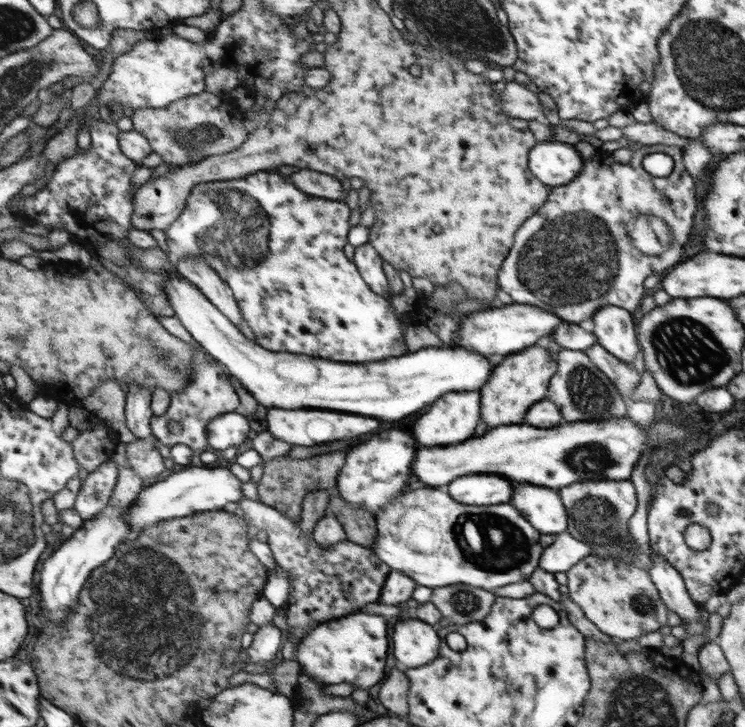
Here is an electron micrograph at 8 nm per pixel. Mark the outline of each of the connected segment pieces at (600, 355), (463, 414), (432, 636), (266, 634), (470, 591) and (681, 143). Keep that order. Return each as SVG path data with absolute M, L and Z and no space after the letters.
M600 344L585 350L590 360L612 381L621 396L632 396L642 376L629 363L622 362Z
M470 391L446 394L446 398L440 398L438 402L434 402L434 406L430 406L430 410L414 422L414 438L422 446L448 446L448 444L458 444L471 439L480 422L478 393L479 391Z
M418 617L394 626L394 658L406 668L418 668L440 656L442 639L438 628Z
M274 622L268 627L262 627L255 635L255 640L247 649L252 664L268 664L280 656L282 634Z
M467 584L448 585L432 589L431 602L454 624L481 621L490 613L496 595Z
M654 121L650 123L631 123L622 128L623 135L630 142L636 142L637 147L662 144L665 146L678 146L686 149L692 142L690 137L682 137L665 129Z

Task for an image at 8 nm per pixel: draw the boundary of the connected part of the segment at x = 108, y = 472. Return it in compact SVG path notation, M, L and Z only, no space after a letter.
M107 460L96 471L89 473L82 484L75 510L78 510L86 521L95 520L110 505L120 476L119 467L116 462Z

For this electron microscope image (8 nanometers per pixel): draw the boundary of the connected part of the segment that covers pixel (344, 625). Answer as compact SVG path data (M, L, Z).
M356 612L339 619L332 619L320 623L298 644L296 656L294 657L300 663L301 674L313 678L320 685L340 684L346 682L353 684L354 688L370 688L376 682L380 682L382 672L386 668L384 656L388 654L388 630L386 630L386 620L382 615L374 613Z

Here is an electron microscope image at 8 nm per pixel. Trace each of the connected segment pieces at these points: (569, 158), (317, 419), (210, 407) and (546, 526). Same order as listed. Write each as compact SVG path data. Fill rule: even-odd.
M552 140L533 147L529 168L538 179L553 188L570 184L580 176L585 164L574 145Z
M271 407L265 410L263 418L269 424L269 430L282 442L289 442L292 446L318 446L328 444L334 440L356 440L364 434L378 430L380 420L366 418L358 414L344 414L344 412L326 412L326 410L286 410L282 407Z
M194 347L194 352L198 364L194 369L194 377L190 379L190 385L182 393L171 394L171 406L165 415L154 417L153 430L154 436L166 446L172 447L184 443L194 450L202 448L206 451L213 449L213 444L210 442L210 424L213 424L214 418L241 411L242 399L230 383L230 372L226 366L224 368L216 358L212 359L211 354L206 353L206 350L198 350ZM174 424L182 426L182 429L176 432Z
M526 482L517 485L512 496L512 507L526 514L528 522L542 535L556 536L568 530L570 519L561 491Z

